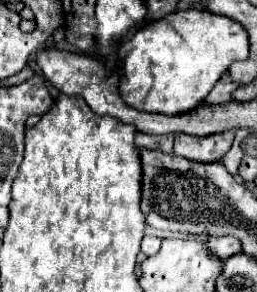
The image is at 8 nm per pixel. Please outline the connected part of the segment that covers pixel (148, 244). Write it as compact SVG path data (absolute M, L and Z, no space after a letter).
M145 235L143 241L141 241L141 251L149 257L149 255L155 255L161 247L161 239L159 237L153 237L153 235Z

